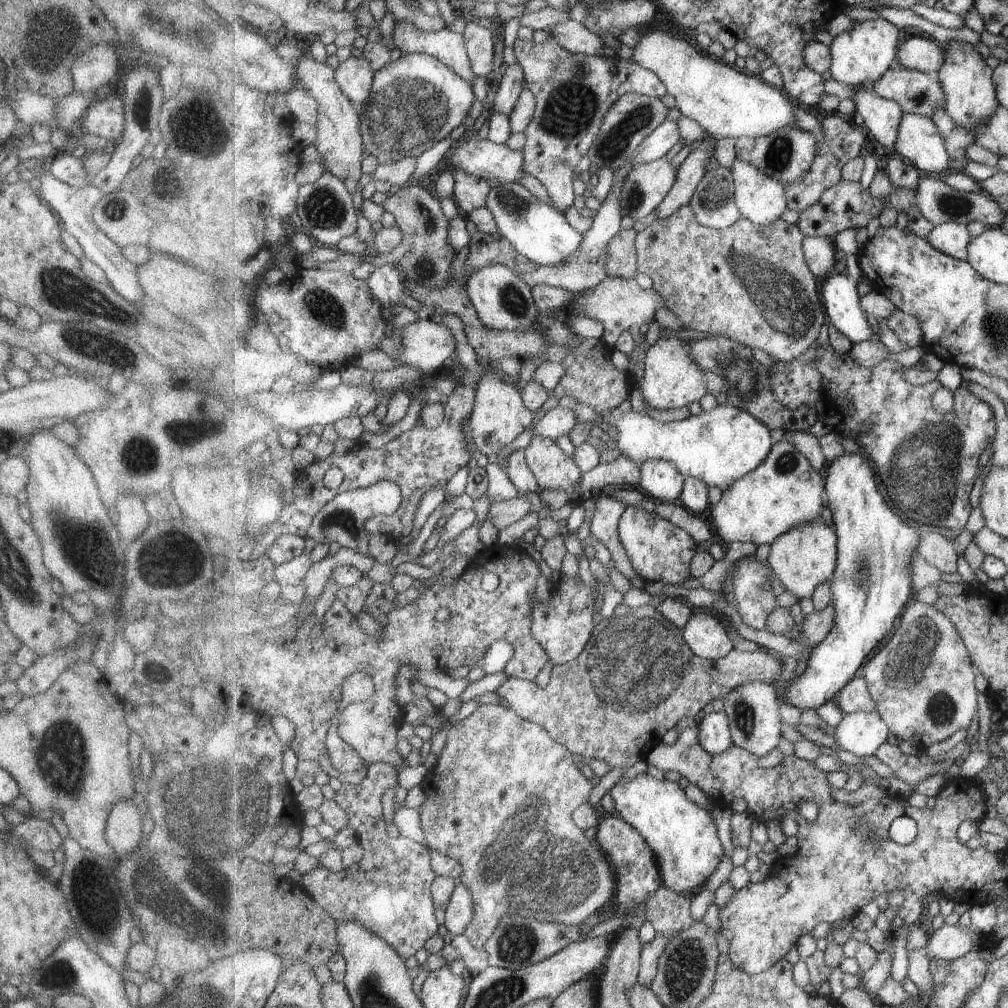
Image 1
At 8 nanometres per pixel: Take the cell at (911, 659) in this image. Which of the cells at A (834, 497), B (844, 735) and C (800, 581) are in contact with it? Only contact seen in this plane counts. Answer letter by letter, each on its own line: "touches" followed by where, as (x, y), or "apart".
A: touches (887, 638)
B: touches (883, 719)
C: apart

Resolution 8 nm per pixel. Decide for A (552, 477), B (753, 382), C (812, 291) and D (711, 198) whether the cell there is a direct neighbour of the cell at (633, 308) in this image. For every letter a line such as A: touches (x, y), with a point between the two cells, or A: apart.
A: apart
B: apart
C: touches (661, 294)
D: apart

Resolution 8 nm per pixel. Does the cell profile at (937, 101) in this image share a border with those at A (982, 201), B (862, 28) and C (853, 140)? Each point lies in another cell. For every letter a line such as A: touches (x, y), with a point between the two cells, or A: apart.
A: apart
B: touches (879, 77)
C: apart

